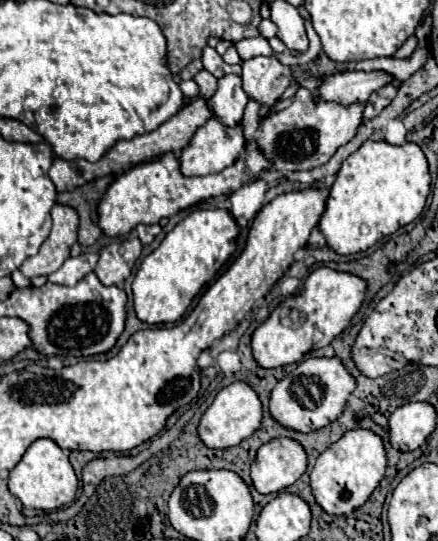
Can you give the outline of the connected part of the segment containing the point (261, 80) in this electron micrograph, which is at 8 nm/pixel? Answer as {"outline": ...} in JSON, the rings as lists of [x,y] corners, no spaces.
{"outline":[[[249,58],[243,62],[243,90],[261,104],[275,104],[291,84],[291,68],[277,58]]]}

